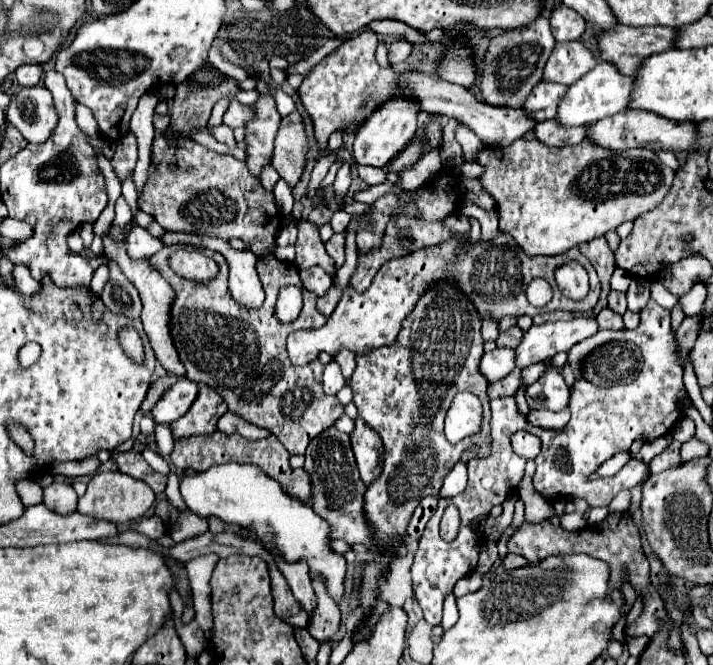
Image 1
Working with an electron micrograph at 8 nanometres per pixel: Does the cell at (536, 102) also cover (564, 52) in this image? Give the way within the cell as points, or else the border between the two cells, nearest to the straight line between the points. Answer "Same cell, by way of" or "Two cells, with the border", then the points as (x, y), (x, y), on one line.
Two cells, with the border (543, 80), (552, 81), (555, 83), (562, 83), (563, 85), (569, 86)

